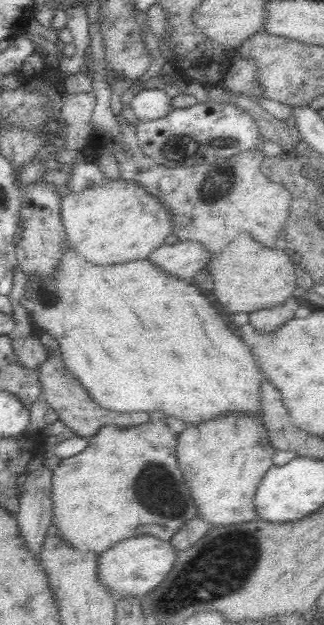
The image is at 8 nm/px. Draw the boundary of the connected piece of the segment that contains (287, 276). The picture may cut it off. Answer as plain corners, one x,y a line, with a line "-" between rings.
240,233
226,245
226,250
215,255
208,272
214,280
214,292
218,299
218,308
224,313
250,314
260,308
272,308
282,304
288,298
296,296
296,270
294,262
285,251
276,246
262,245
250,233

